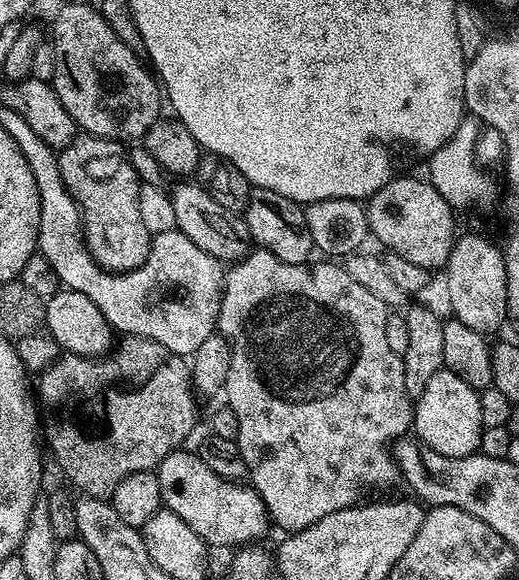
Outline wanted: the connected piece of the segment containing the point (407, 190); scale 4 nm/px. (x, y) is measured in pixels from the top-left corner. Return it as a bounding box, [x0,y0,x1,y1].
[365,175,456,271]

